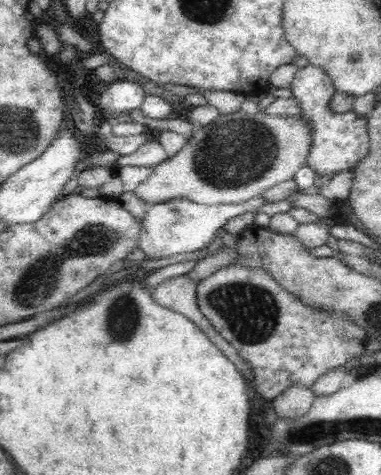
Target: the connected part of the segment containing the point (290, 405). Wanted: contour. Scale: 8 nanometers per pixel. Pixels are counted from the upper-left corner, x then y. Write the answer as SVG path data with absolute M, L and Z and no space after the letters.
M293 385L284 390L275 400L271 401L273 411L284 418L297 418L309 414L308 410L315 400L313 391L301 385Z

